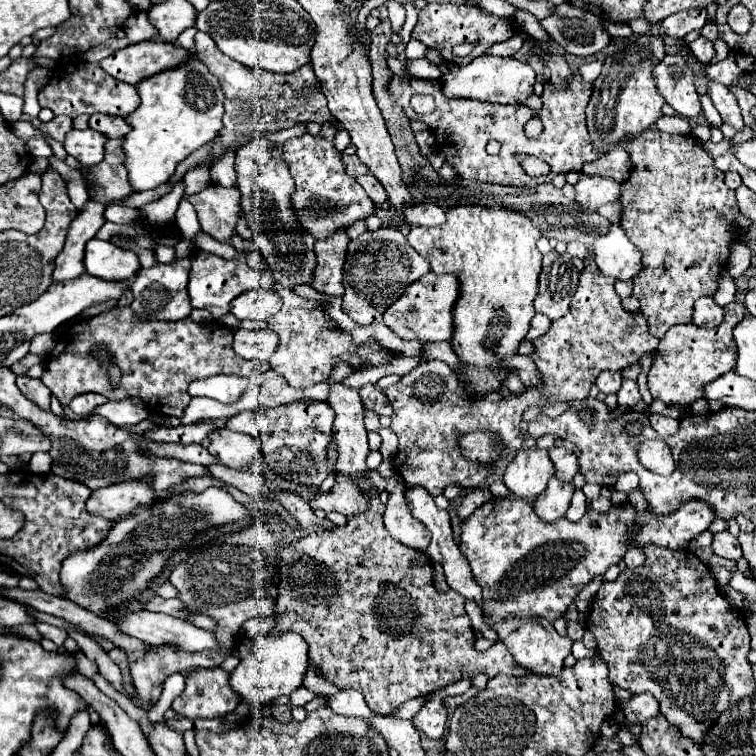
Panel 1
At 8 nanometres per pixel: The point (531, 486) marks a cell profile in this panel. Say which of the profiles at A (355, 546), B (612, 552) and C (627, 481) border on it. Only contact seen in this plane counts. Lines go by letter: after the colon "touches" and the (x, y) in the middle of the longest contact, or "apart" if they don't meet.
A: apart
B: touches (521, 498)
C: apart

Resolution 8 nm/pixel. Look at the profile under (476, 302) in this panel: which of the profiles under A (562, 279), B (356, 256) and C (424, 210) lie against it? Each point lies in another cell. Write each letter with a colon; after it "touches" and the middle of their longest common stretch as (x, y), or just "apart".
A: touches (537, 284)
B: touches (418, 252)
C: touches (427, 227)

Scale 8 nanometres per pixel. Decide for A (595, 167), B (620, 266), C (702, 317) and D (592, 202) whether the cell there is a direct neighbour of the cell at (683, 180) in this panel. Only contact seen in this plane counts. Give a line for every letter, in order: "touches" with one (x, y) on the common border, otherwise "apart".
A: touches (631, 162)
B: touches (636, 247)
C: touches (696, 301)
D: touches (620, 191)

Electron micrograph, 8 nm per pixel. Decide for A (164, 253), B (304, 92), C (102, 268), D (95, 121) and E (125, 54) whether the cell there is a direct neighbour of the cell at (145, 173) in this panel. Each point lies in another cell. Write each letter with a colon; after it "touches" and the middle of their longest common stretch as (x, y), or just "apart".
A: apart
B: touches (220, 85)
C: apart
D: touches (130, 126)
E: touches (164, 69)

